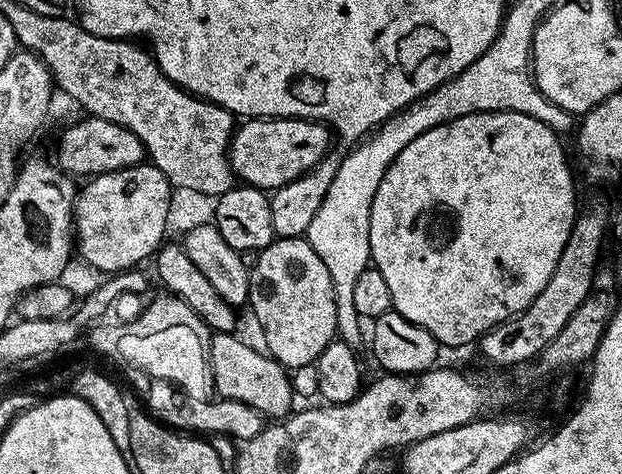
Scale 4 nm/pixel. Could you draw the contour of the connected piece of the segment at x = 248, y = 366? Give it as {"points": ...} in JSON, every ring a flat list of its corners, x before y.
{"points":[[218,332,211,337,208,346,208,365,212,368,212,382,214,392,217,397,234,399,246,406,253,407,261,413,264,418,284,418,293,411,294,393,292,381,284,365,273,360,271,356,265,354,259,347,251,348,244,340,239,340,239,335,231,332]]}

